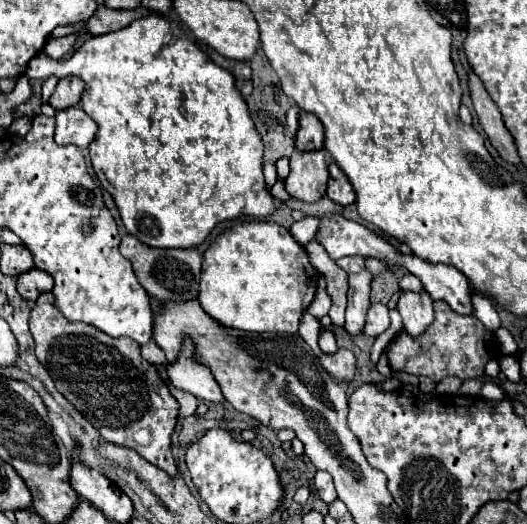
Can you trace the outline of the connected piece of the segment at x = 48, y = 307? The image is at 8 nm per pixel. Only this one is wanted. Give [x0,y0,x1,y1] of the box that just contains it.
[30,292,180,476]

